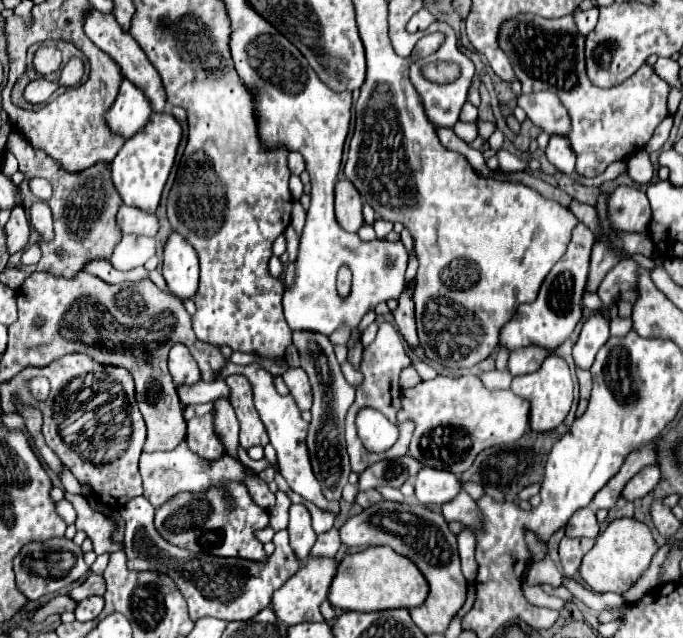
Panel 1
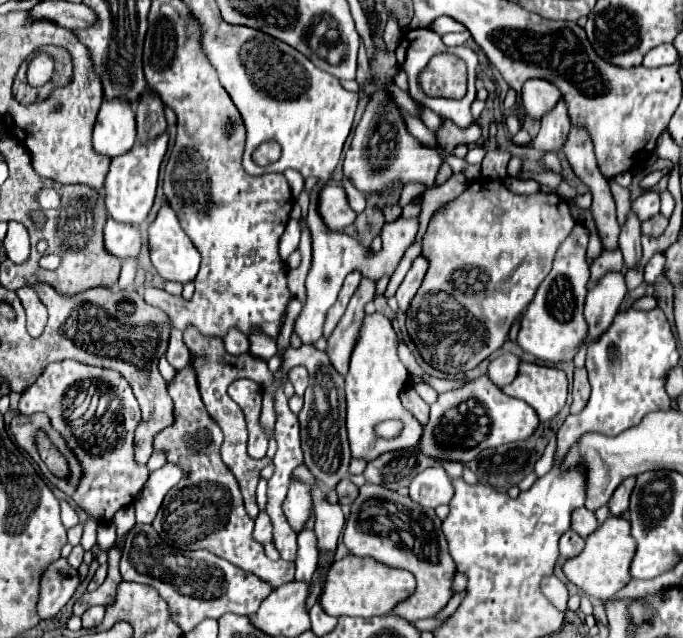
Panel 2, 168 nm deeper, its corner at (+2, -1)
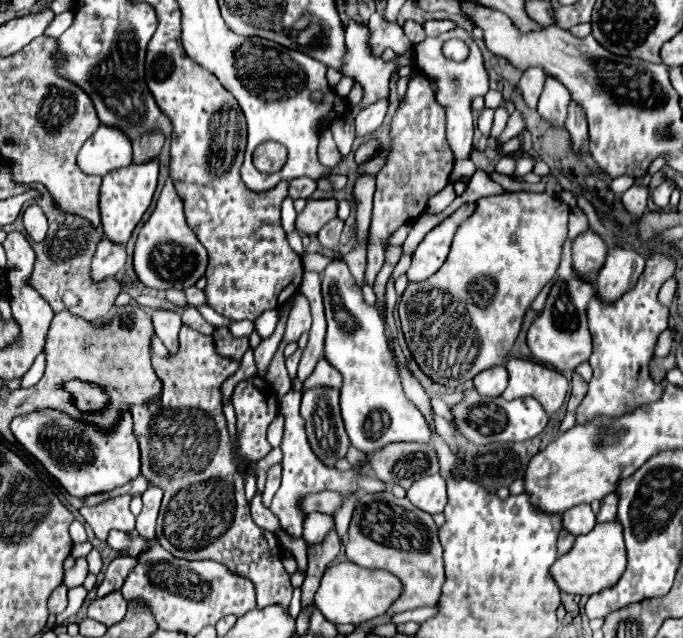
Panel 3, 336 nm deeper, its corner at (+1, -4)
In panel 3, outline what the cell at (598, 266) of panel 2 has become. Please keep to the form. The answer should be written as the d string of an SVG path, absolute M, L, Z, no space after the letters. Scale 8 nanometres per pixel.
M585 231L573 239L573 269L579 275L593 277L605 263L607 245L595 231Z

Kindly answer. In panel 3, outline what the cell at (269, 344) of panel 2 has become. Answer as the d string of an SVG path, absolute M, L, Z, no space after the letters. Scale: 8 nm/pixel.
M269 309L269 311L265 311L265 313L255 321L255 329L259 331L259 335L261 335L263 339L267 339L267 337L275 331L277 319L279 319L279 311L277 311L277 309Z

